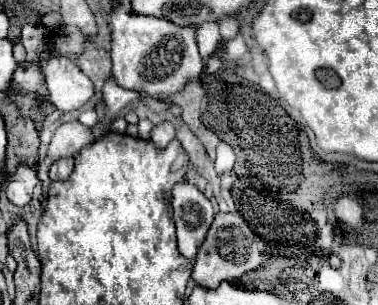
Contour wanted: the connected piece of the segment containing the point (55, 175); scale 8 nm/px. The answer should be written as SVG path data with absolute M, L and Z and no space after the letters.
M60 158L50 166L50 178L52 180L66 180L72 174L74 158Z

